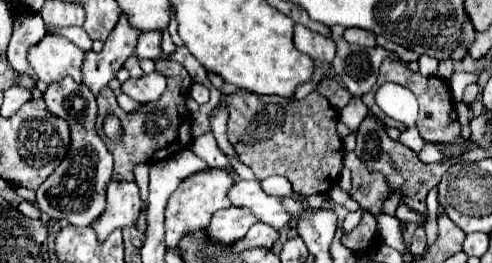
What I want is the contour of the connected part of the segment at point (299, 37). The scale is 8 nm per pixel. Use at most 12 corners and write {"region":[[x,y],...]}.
{"region":[[294,26],[294,44],[316,62],[332,62],[334,40]]}

